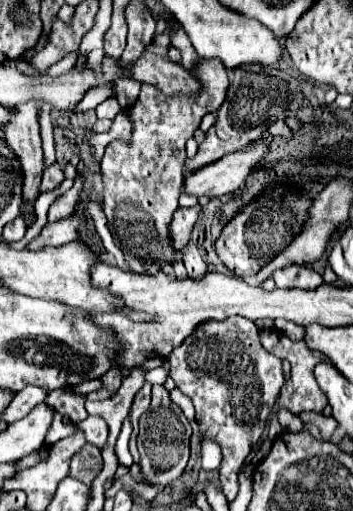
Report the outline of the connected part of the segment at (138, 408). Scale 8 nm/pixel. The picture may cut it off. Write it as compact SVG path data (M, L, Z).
M146 383L138 393L136 393L136 397L134 397L134 401L132 403L132 411L130 411L130 415L132 415L132 435L130 438L130 453L132 453L132 457L134 457L134 461L138 463L138 449L137 449L137 436L139 433L139 419L142 413L146 413L146 409L150 407L150 389L152 389L152 385L150 383Z

